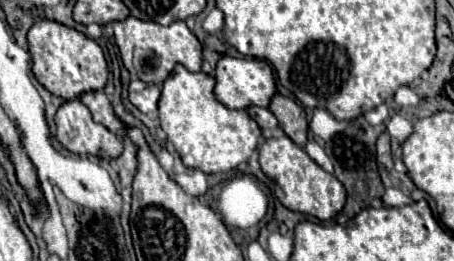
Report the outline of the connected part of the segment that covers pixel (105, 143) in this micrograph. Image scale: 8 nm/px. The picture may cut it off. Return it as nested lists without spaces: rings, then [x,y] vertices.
[[[77,98],[61,104],[55,116],[57,140],[73,154],[91,154],[103,160],[117,158],[123,152],[123,142],[103,124],[91,118],[91,112]]]

